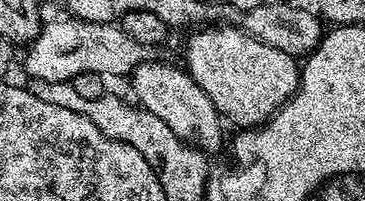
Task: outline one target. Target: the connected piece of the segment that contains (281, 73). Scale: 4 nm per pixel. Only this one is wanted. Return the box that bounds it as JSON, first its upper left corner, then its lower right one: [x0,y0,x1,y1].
[183,25,299,129]

